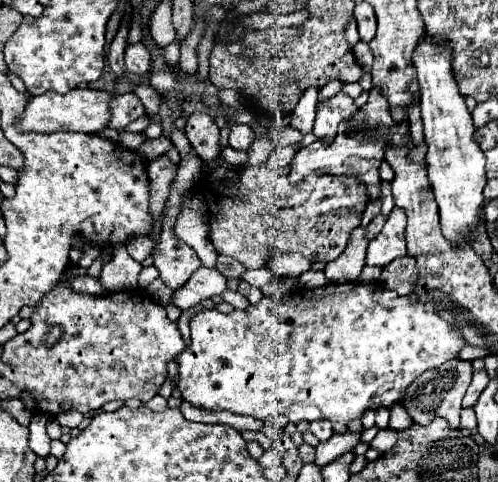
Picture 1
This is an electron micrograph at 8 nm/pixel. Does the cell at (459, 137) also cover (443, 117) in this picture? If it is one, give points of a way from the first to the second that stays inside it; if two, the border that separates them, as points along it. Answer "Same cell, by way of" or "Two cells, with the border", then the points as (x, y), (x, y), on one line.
Same cell, by way of (461, 127)

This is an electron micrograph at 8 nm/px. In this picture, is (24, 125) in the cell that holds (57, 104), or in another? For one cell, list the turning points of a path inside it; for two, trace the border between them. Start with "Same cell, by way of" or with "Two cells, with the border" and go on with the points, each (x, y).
Same cell, by way of (42, 114)

